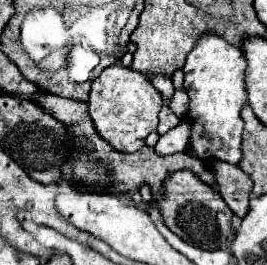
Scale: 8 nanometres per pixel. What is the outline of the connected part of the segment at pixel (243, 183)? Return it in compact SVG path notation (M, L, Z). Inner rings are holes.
M209 159L205 165L215 173L217 191L231 207L233 213L243 217L249 211L249 193L251 193L251 179L237 167L219 159Z

